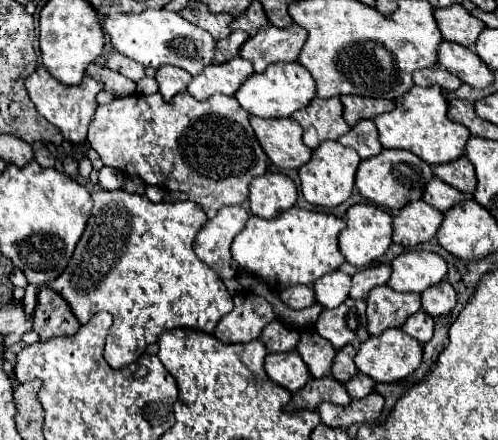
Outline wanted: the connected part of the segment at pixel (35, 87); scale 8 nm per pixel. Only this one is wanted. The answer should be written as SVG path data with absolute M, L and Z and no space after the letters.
M40 67L26 79L26 89L28 89L28 95L30 95L32 103L36 105L38 113L42 117L46 117L52 125L56 125L62 131L66 141L70 141L70 143L84 143L86 141L88 125L90 125L94 111L98 107L96 93L102 89L100 81L94 81L92 77L84 77L80 85L68 87L68 85L58 83L54 77L50 77L50 73L46 73L44 67Z

